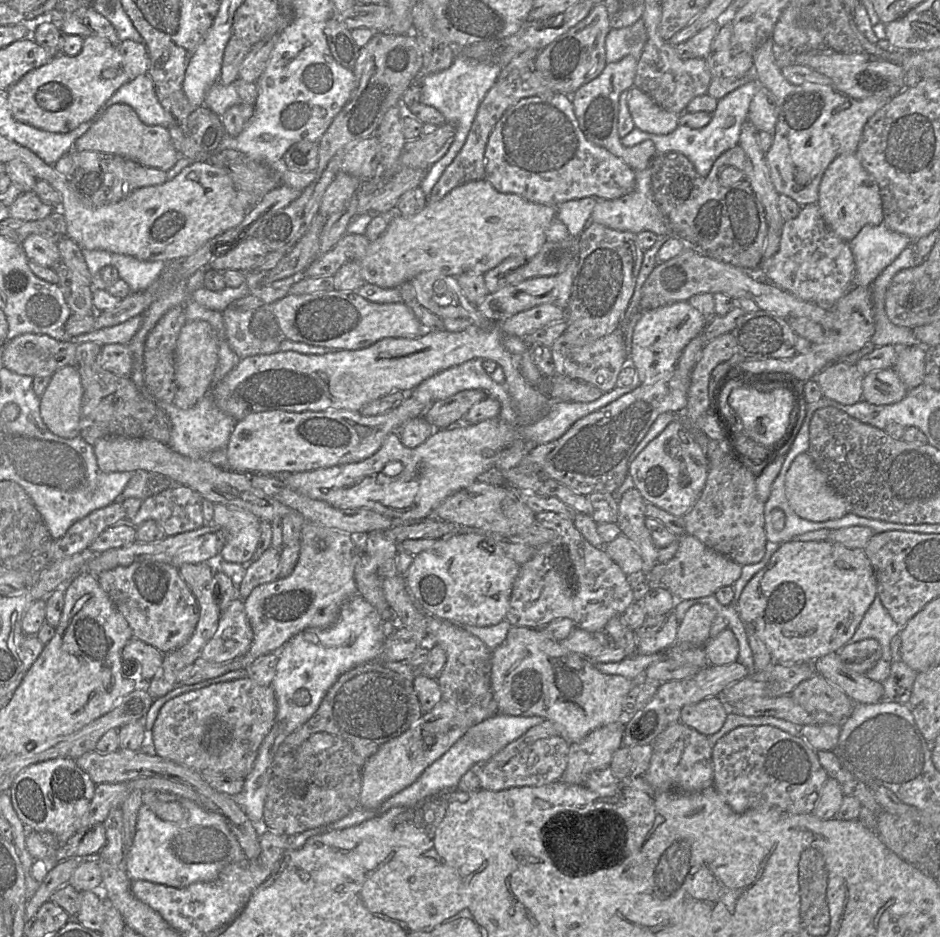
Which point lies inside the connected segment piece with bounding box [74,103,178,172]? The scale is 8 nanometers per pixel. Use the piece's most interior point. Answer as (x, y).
(119, 131)

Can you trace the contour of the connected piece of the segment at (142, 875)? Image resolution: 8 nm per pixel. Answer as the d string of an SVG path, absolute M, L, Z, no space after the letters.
M156 792L156 795L161 802L178 802L183 807L185 816L180 822L167 822L160 819L148 805L143 804L139 808L135 836L125 855L125 870L132 880L184 888L196 882L213 881L228 865L247 859L235 835L220 815L176 794Z

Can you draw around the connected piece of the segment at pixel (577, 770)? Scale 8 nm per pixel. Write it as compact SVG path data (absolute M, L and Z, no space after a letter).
M624 720L600 727L579 742L570 743L567 766L560 781L567 784L584 785L588 775L609 765L614 752L622 746Z

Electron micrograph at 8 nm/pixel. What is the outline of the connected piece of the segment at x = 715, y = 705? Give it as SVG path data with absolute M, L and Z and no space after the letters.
M713 696L684 706L680 712L680 721L699 733L710 736L721 729L727 715L728 705L719 696Z

